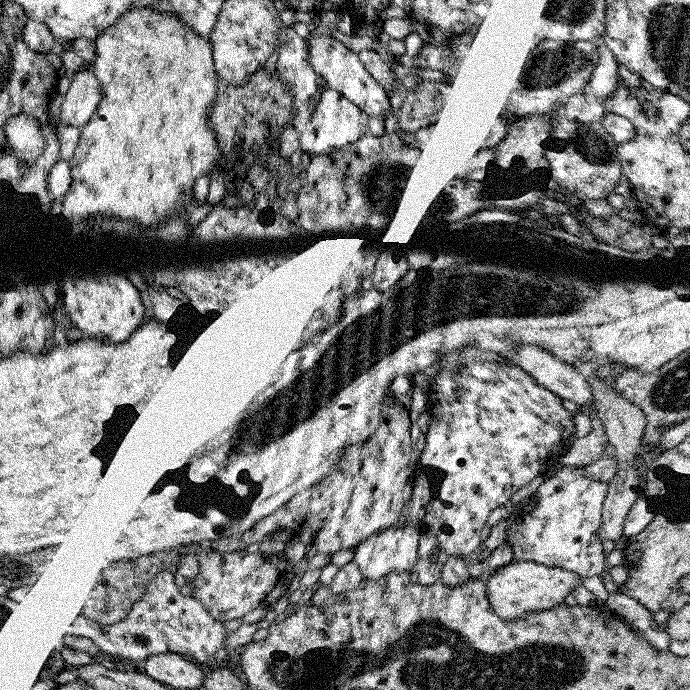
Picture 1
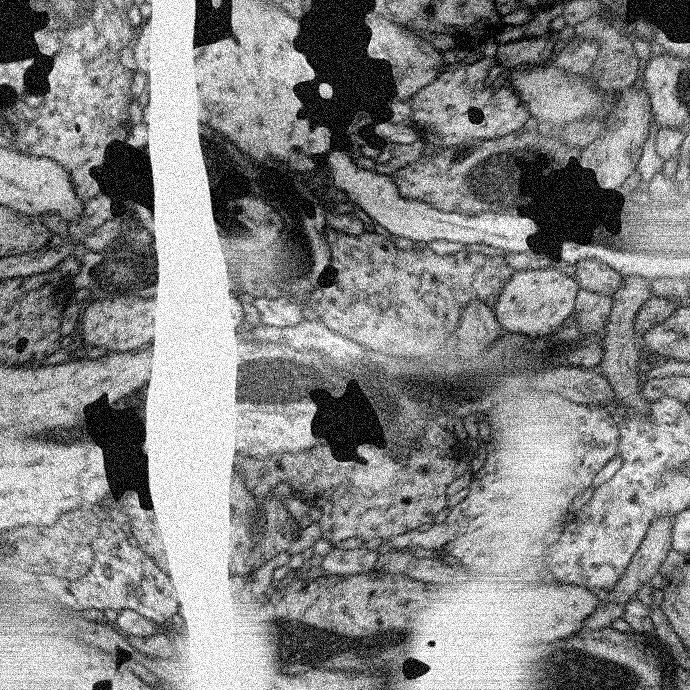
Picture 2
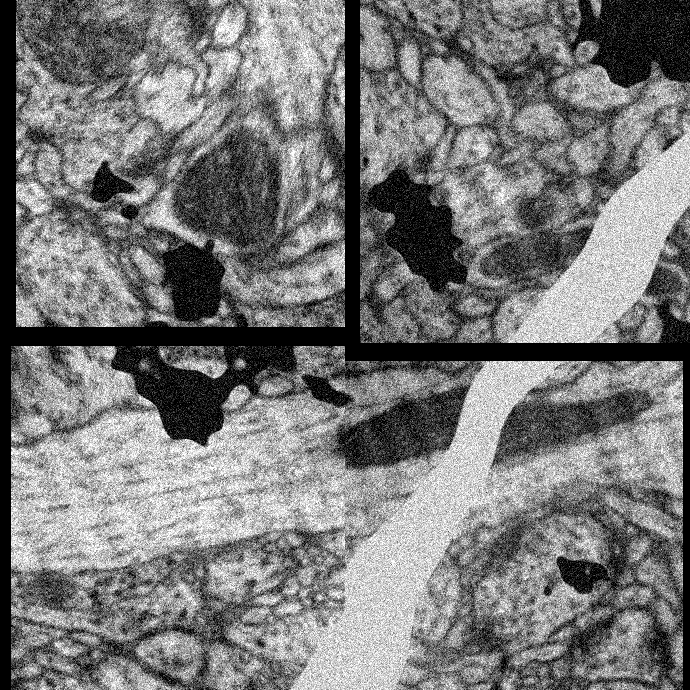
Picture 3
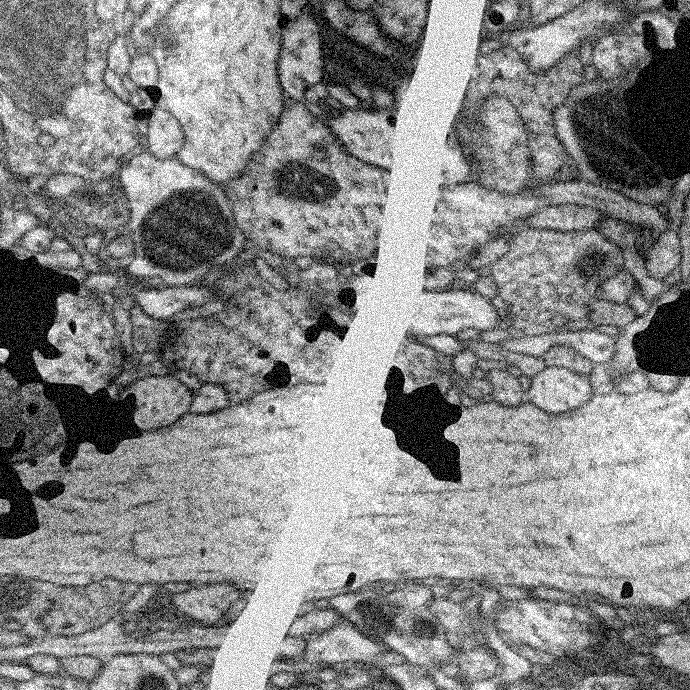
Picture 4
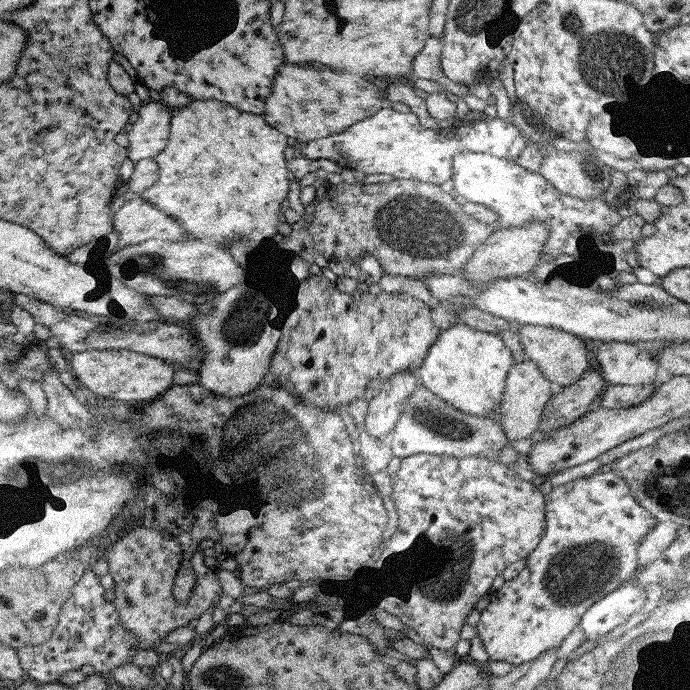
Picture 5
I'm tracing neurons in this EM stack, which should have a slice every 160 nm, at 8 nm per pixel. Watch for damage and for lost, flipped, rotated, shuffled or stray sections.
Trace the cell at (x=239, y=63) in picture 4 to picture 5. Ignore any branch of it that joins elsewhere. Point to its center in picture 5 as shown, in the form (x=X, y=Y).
(x=226, y=170)

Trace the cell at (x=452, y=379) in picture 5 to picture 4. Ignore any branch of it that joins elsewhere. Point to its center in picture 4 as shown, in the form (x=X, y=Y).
(x=556, y=390)

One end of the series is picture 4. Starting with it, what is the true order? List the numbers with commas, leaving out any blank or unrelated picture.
4, 3, 1, 2, 5

